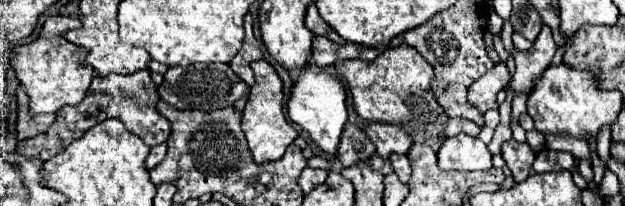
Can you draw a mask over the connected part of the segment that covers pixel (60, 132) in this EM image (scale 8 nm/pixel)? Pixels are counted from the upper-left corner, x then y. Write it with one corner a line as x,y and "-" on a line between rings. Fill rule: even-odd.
149,70
131,74
131,76
119,76
119,74
111,74
105,78
95,76
89,86
89,94
81,100
79,106
63,106
63,110
57,112
57,118
49,126
47,132
21,140
17,144
17,150
27,154
27,158
39,158
45,162
57,156
61,150
65,150
71,142
79,140
91,126
99,124
105,118
119,118
125,124
125,128
133,132
135,136
139,136
147,146
163,144
171,136
171,126
169,126
169,120
157,112
155,108
157,100
159,100
159,94
155,84
151,82

